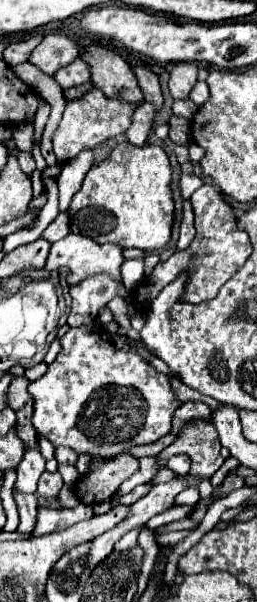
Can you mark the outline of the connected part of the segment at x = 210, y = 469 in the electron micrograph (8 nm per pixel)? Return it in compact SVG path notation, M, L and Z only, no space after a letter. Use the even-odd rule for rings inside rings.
M197 418L187 422L175 436L173 444L159 454L159 464L165 466L167 458L173 454L189 454L191 474L205 474L205 478L211 478L223 464L219 450L219 434L211 420Z

